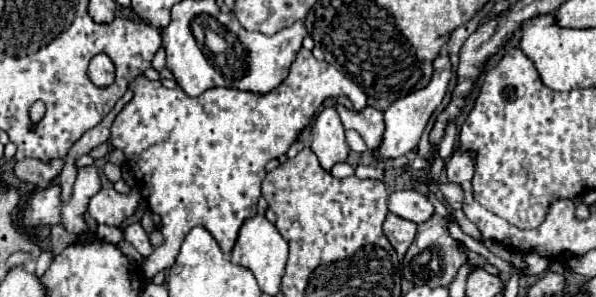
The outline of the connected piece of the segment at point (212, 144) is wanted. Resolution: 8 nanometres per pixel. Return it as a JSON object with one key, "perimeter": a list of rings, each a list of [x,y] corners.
{"perimeter":[[[305,48],[299,50],[295,62],[291,64],[289,76],[275,90],[263,96],[233,88],[211,88],[201,96],[191,98],[179,86],[169,90],[161,82],[151,82],[145,76],[135,78],[133,92],[133,100],[119,112],[113,122],[109,142],[113,144],[113,148],[123,150],[129,170],[143,186],[149,208],[161,216],[159,230],[165,242],[155,248],[143,264],[143,276],[147,280],[151,280],[159,270],[167,270],[173,266],[179,246],[193,226],[207,228],[219,242],[221,250],[225,254],[231,252],[243,220],[255,216],[255,206],[261,198],[261,180],[265,176],[265,164],[289,150],[297,134],[311,122],[313,114],[325,98],[347,96],[353,102],[355,112],[361,112],[367,106],[363,90],[357,84],[347,80],[329,62],[315,60],[311,50]]]}

